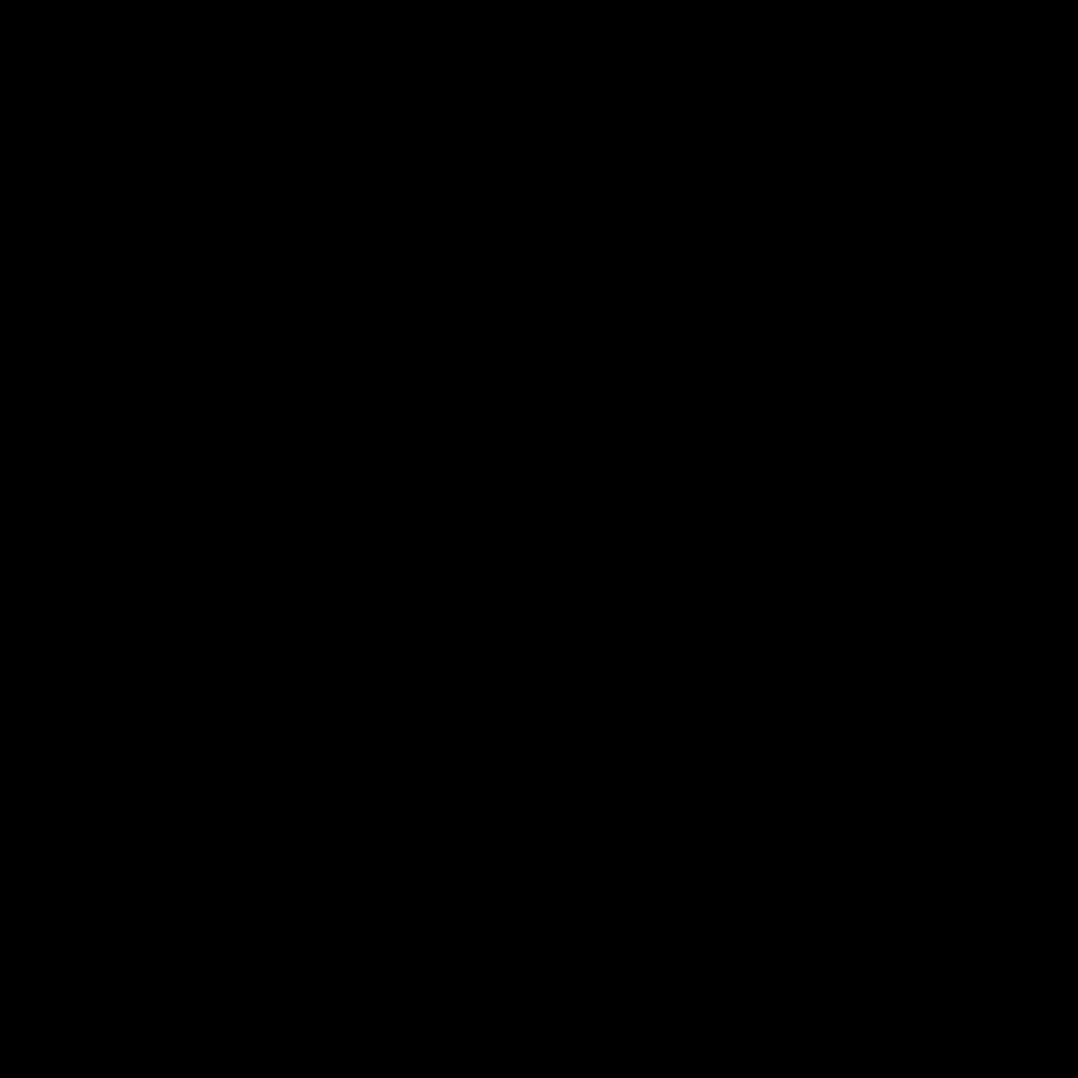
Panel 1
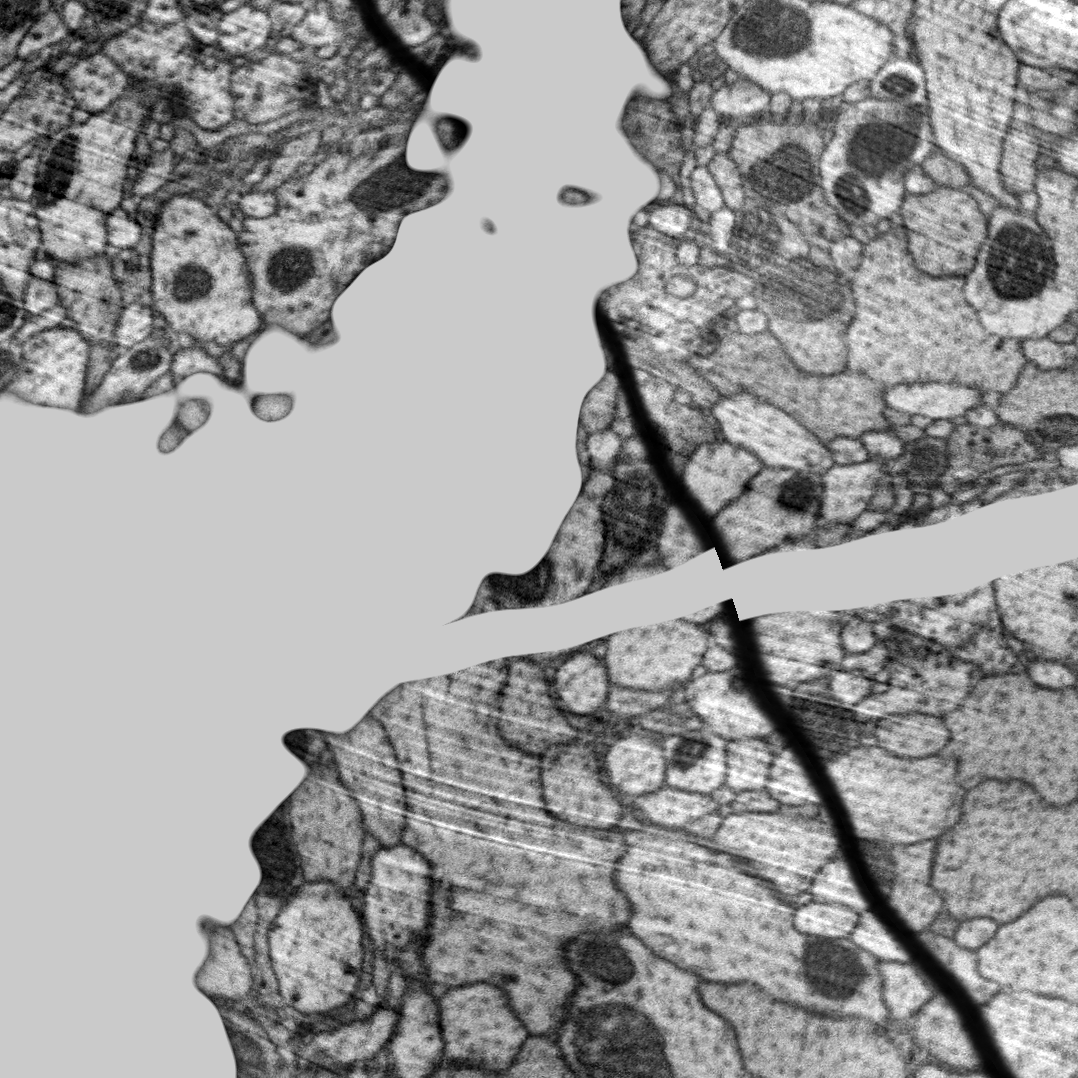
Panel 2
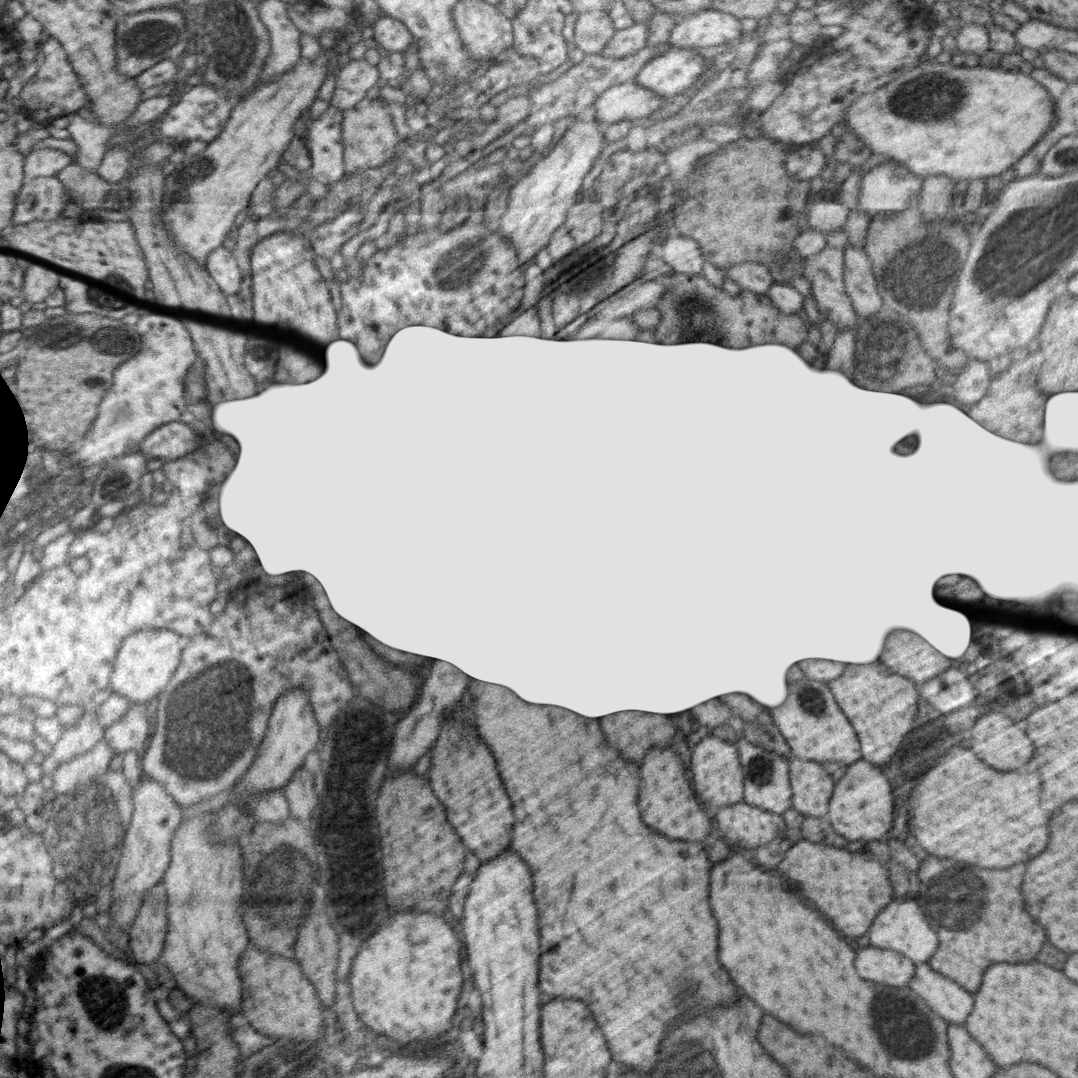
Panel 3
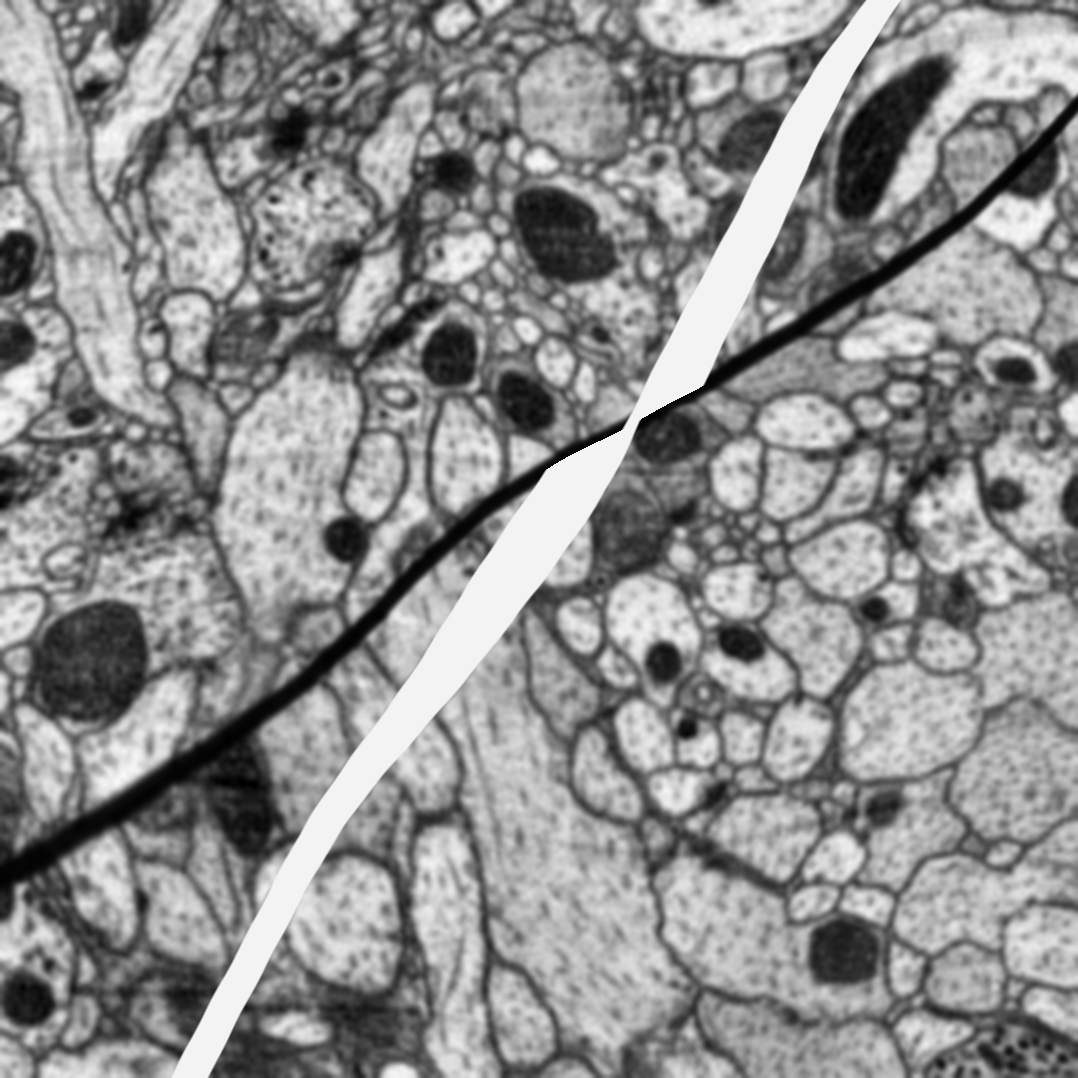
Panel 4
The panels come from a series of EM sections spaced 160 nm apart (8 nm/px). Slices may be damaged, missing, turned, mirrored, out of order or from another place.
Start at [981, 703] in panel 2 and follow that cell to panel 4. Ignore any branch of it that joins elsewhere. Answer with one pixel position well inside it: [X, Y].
[1038, 649]

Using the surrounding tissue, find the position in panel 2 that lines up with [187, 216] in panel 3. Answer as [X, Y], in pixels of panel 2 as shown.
[74, 186]

